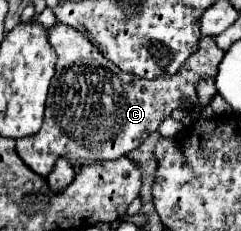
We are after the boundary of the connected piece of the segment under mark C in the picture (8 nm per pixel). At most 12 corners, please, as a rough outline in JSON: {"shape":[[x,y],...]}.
{"shape":[[70,25],[44,125],[16,141],[48,177],[138,149],[224,51],[202,37],[176,75],[118,69]]}

